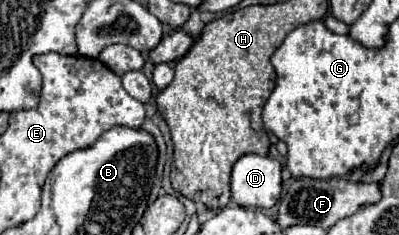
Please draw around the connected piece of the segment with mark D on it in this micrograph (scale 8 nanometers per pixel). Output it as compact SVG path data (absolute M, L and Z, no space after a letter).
M243 155L233 165L231 197L241 207L269 209L283 191L281 163L269 155Z

